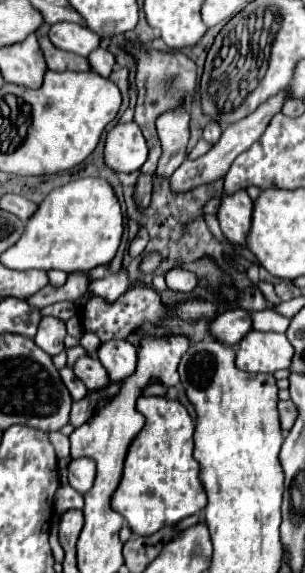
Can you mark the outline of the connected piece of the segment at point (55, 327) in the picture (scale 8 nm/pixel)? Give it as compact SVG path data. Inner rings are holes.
M44 317L34 341L40 349L44 349L48 355L54 357L64 351L64 337L66 337L66 323L58 317Z

